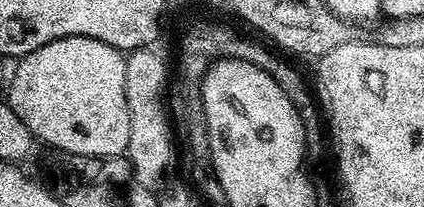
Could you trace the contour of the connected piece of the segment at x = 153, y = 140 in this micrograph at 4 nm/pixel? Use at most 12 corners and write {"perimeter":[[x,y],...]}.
{"perimeter":[[125,61],[134,182],[155,191],[171,159],[167,67]]}

